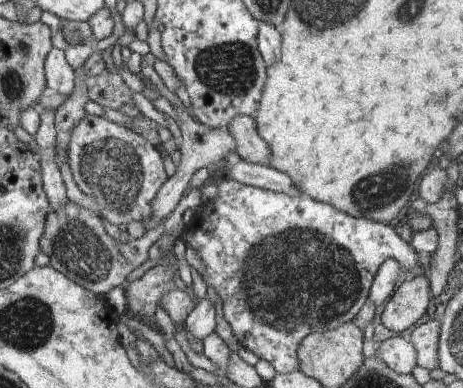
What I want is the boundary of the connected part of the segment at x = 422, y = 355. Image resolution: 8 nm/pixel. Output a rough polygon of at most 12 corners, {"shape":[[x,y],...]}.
{"shape":[[440,321],[417,325],[411,343],[418,365],[439,368]]}

